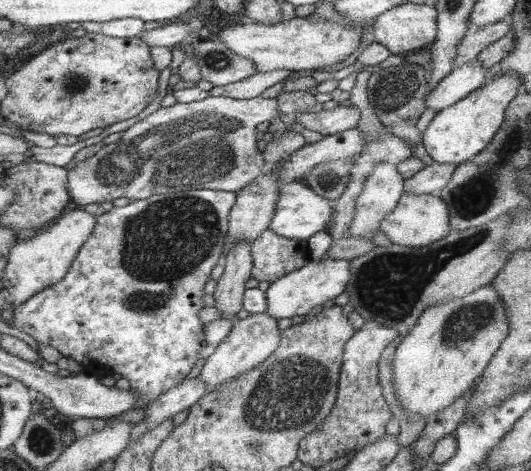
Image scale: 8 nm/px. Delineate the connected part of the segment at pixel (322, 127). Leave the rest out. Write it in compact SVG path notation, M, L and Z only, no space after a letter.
M345 103L334 109L322 112L303 112L297 116L297 122L305 129L321 133L326 137L356 128L361 110L357 106L348 107Z

